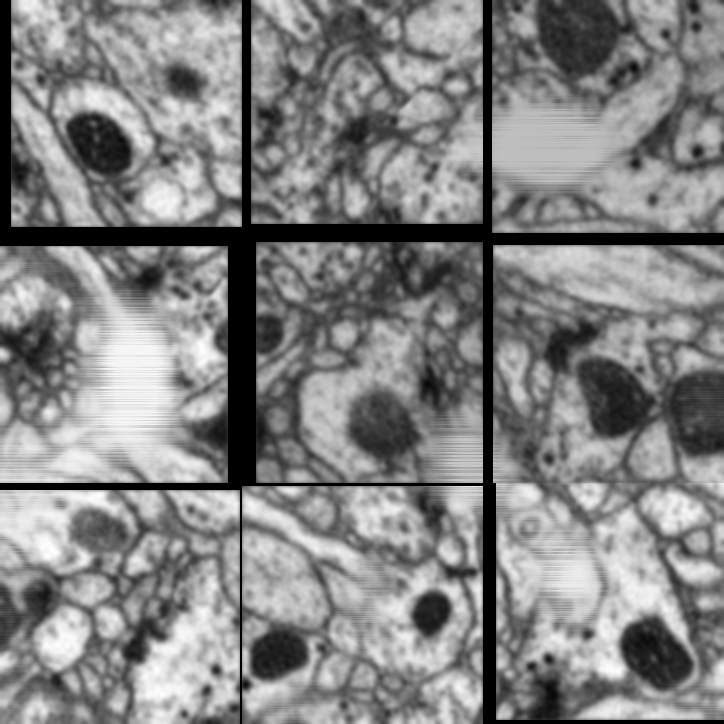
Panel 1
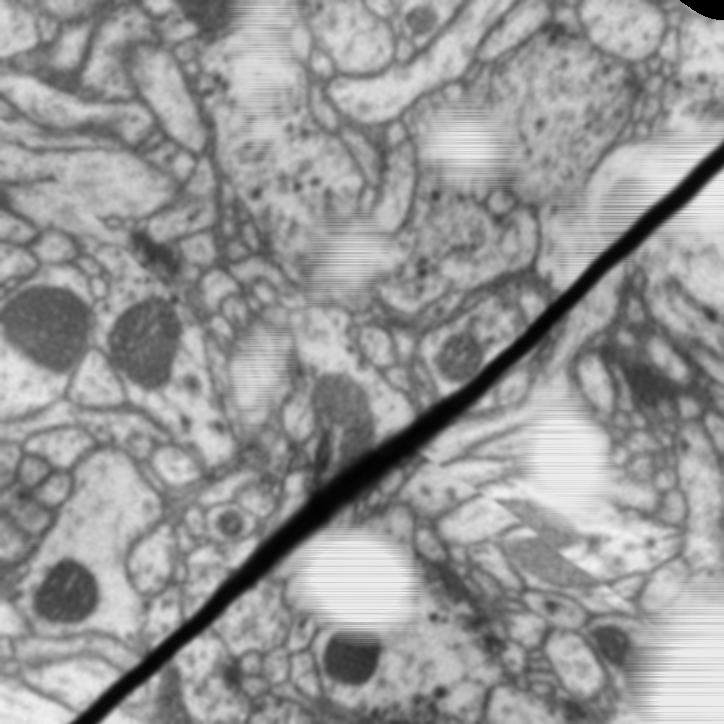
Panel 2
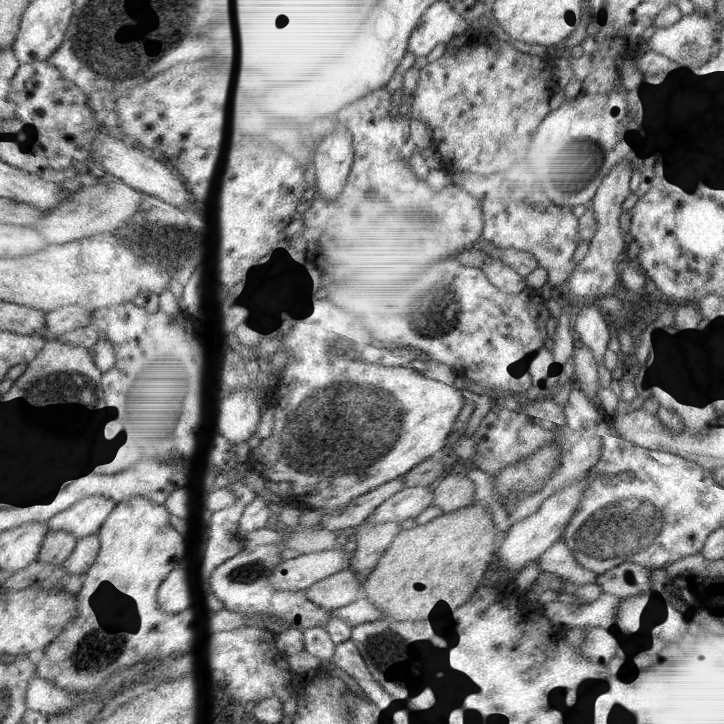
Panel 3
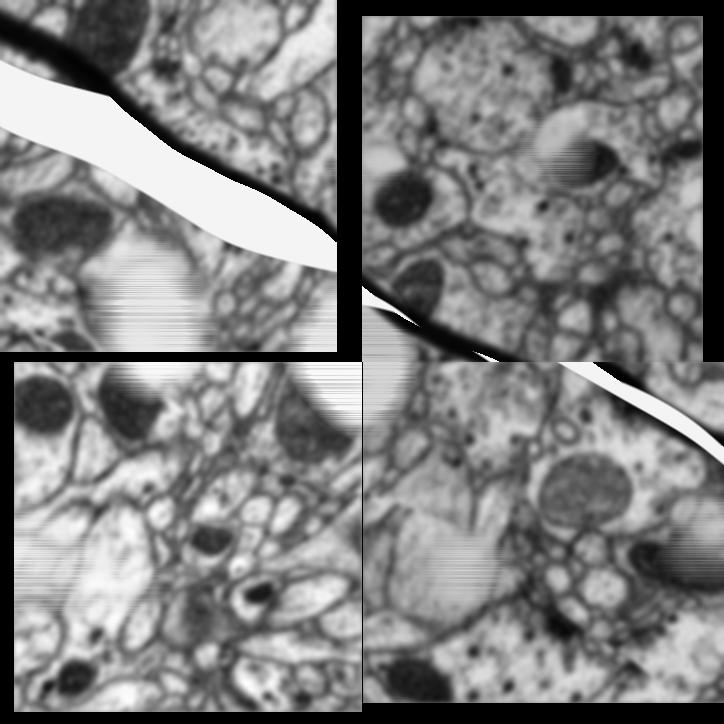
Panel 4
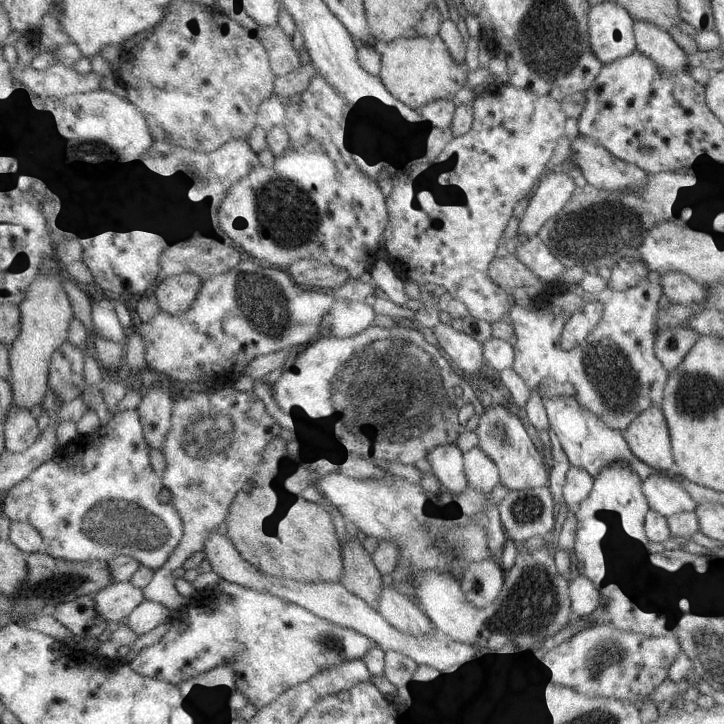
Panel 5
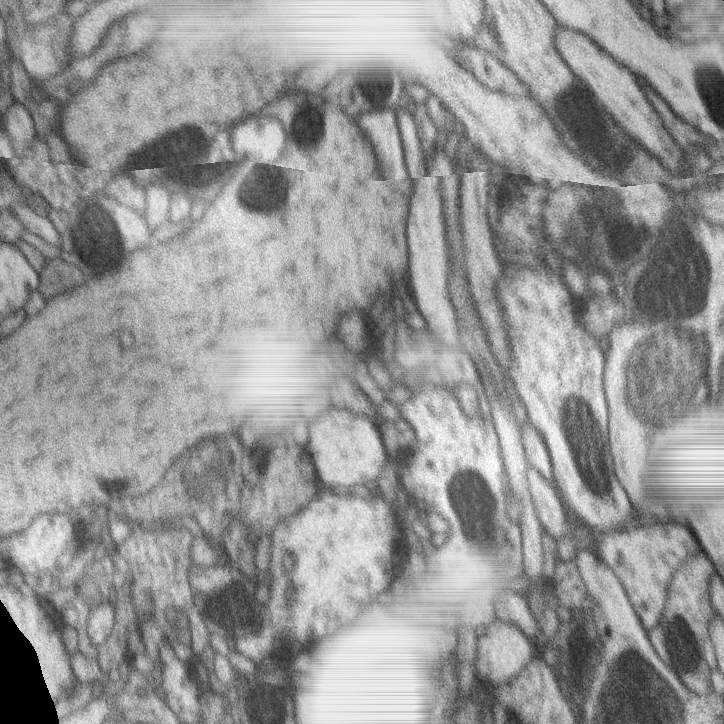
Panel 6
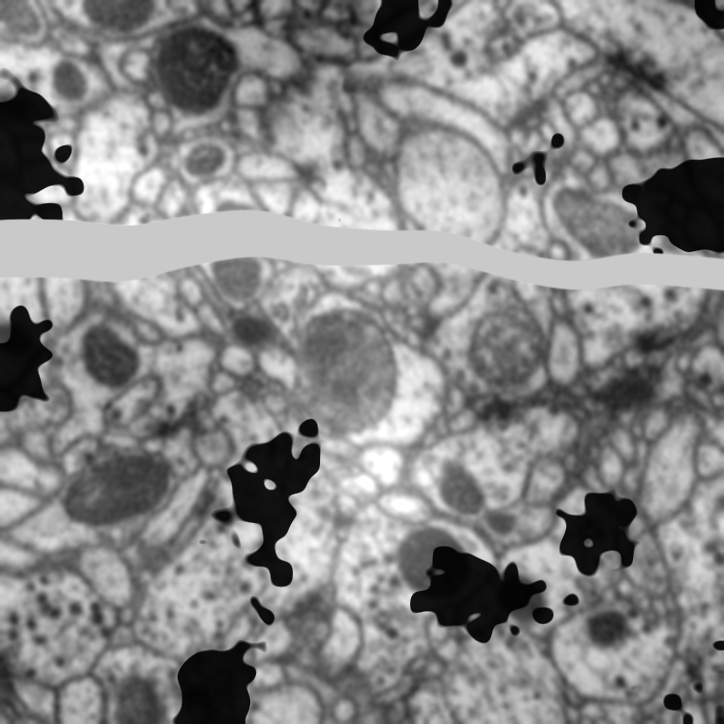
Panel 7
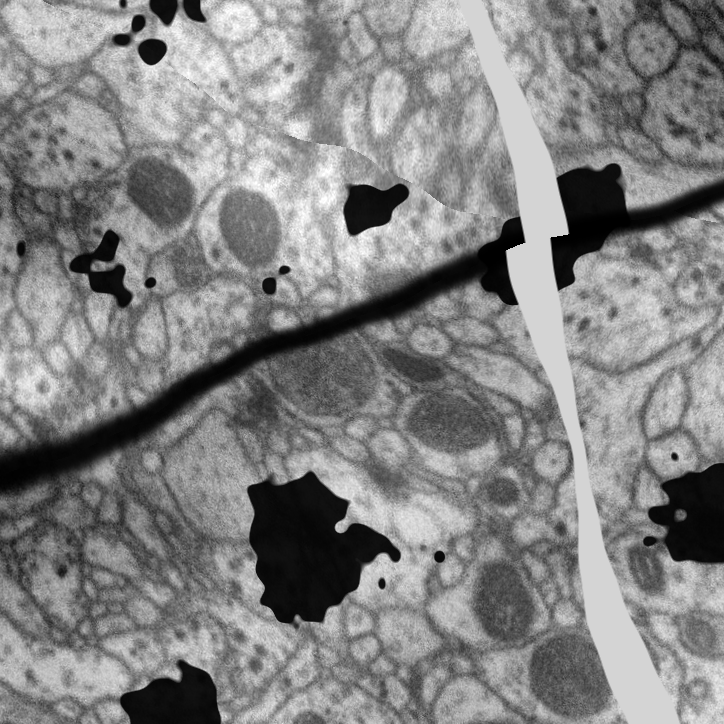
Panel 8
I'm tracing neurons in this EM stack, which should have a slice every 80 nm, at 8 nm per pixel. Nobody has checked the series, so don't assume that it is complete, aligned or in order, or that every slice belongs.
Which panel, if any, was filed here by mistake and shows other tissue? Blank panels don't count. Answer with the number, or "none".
6

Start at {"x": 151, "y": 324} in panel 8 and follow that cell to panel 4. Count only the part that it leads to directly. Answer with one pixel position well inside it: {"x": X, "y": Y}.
{"x": 494, "y": 280}

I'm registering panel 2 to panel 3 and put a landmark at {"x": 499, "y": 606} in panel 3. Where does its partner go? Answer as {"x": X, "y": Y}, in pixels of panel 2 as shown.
{"x": 434, "y": 587}

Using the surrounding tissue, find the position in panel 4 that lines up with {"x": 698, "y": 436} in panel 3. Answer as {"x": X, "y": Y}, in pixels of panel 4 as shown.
{"x": 709, "y": 396}

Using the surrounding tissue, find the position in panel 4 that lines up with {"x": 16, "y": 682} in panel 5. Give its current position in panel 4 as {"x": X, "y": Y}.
{"x": 701, "y": 661}

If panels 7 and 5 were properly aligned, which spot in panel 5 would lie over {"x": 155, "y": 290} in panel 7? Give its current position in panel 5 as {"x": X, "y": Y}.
{"x": 571, "y": 431}

